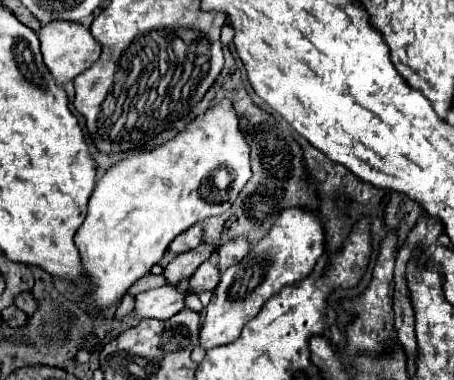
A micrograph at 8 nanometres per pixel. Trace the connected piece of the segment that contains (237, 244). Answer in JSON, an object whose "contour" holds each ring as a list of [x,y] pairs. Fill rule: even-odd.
{"contour":[[[236,239],[236,241],[222,245],[218,249],[218,269],[226,271],[230,265],[244,259],[246,253],[248,253],[248,241],[244,241],[244,239]]]}

